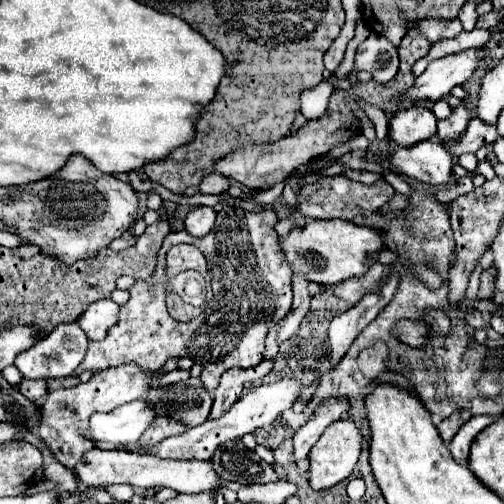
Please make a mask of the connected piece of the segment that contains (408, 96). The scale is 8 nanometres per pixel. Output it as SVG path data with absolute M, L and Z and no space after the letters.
M471 48L459 54L449 54L445 58L433 60L427 66L427 70L421 76L417 76L415 86L409 92L405 92L403 100L413 102L417 98L429 100L445 98L455 86L465 84L481 66L481 60L485 58L483 50L485 48Z

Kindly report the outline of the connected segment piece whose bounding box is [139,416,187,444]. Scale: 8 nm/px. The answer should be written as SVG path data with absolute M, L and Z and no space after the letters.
M157 416L157 420L153 420L153 424L147 428L145 436L141 436L139 442L143 442L143 444L157 444L163 438L181 434L185 430L187 430L187 426L181 420L171 418L171 416Z

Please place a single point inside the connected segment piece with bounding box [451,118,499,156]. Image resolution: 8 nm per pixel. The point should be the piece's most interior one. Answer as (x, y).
(478, 133)

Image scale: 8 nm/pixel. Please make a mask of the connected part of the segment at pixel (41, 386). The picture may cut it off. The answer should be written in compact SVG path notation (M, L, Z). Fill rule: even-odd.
M23 380L23 396L29 400L37 400L47 394L45 380Z

